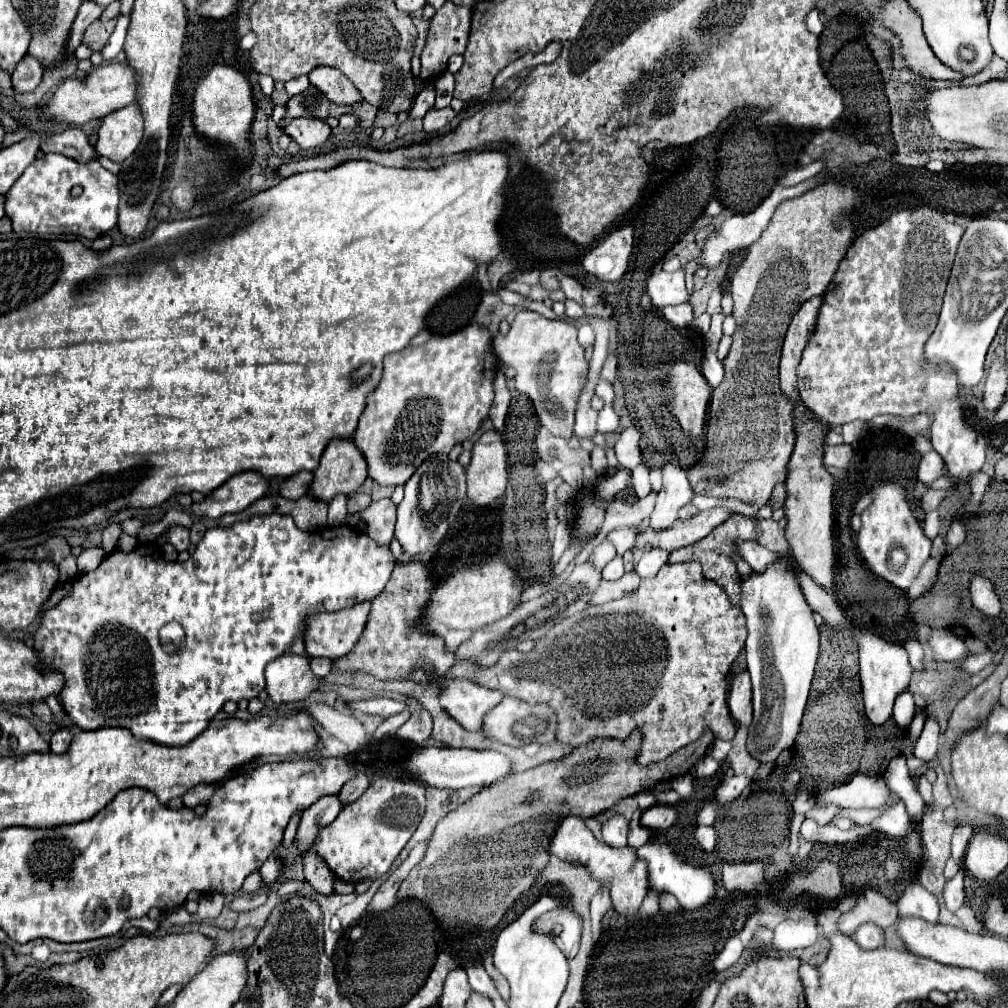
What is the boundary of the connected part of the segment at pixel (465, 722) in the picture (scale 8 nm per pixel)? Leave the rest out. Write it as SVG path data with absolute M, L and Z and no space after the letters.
M464 678L450 680L442 688L442 706L468 731L480 732L484 714L488 714L488 710L492 710L502 698L504 694L498 690L484 688Z

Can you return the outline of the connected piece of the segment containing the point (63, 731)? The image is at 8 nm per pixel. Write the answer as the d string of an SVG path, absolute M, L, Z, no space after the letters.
M58 728L58 730L54 732L52 740L50 740L50 750L56 752L56 754L66 752L68 746L70 746L70 742L72 742L72 736L70 736L68 728Z

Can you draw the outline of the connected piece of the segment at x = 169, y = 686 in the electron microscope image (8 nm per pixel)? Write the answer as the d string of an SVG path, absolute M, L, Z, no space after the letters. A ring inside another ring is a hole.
M268 514L268 516L256 516L250 518L246 522L238 522L232 524L230 528L210 528L204 538L198 542L194 554L186 560L186 562L166 562L164 558L160 558L160 550L154 548L154 544L142 544L132 552L112 552L110 556L104 558L104 562L88 572L88 574L80 574L80 578L74 580L72 592L68 596L64 596L54 608L46 610L42 614L42 622L40 628L34 634L34 648L40 652L40 658L44 660L46 666L60 670L66 678L66 686L60 692L60 702L66 710L66 714L72 718L72 722L76 722L78 728L82 730L96 730L96 728L104 728L104 726L122 726L132 730L132 734L136 738L144 738L144 740L152 740L158 744L166 744L166 746L184 746L188 742L192 742L198 734L204 732L204 728L208 726L208 722L214 718L214 714L224 706L224 702L228 700L250 700L256 698L262 690L264 690L264 668L268 662L284 656L284 654L298 654L298 656L306 656L306 618L318 612L336 612L348 606L354 606L358 602L366 602L366 600L374 600L386 586L390 572L394 566L394 556L388 548L380 548L376 546L376 542L372 542L368 538L368 534L350 528L346 524L342 526L326 526L320 528L316 532L304 532L300 530L292 516L282 516L282 514ZM168 622L180 622L184 628L184 646L176 652L164 652L162 644L160 644L160 636L158 630L168 624Z

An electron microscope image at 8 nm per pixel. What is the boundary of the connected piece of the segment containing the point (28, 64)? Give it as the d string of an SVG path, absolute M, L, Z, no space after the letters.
M24 56L12 70L10 78L12 78L12 88L16 92L30 92L42 80L42 66L40 62L36 62L36 58Z

